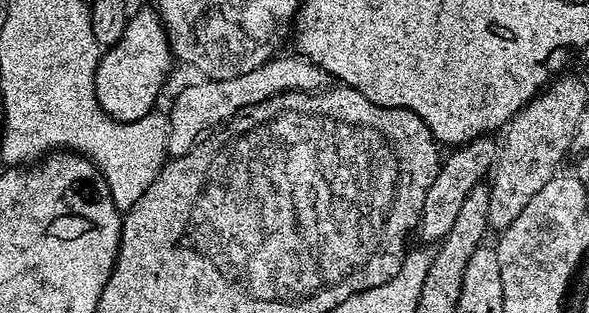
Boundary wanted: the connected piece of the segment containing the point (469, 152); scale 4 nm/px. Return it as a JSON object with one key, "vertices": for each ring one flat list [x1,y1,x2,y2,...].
{"vertices":[[480,137,468,143,456,146,451,156,442,160,437,177,433,177,433,185,429,185,429,193,425,193,425,205,421,205,421,214,417,220,417,235,427,243,438,244,453,229,453,221,457,221,457,213,465,197,469,197,473,185,484,182,490,176,497,158,497,143,494,138]]}

